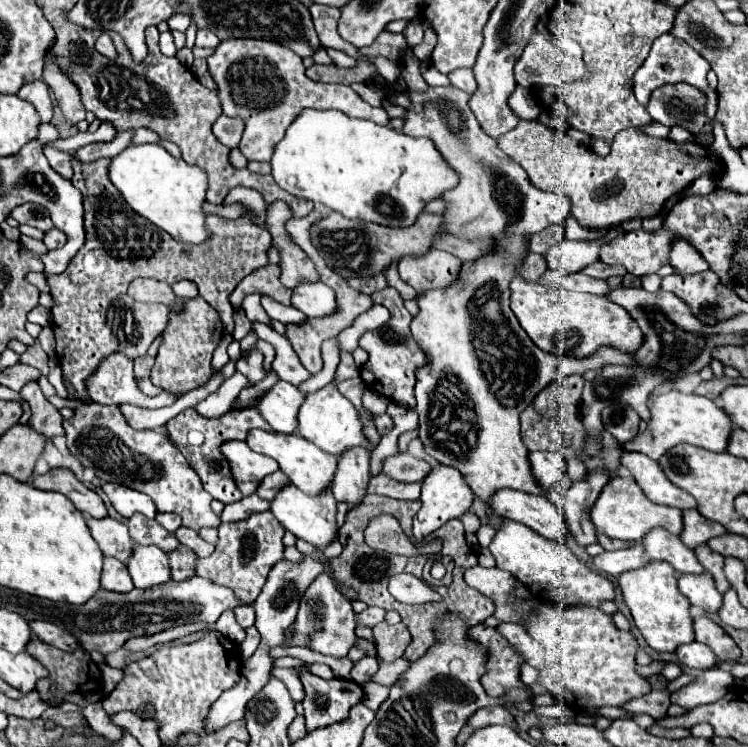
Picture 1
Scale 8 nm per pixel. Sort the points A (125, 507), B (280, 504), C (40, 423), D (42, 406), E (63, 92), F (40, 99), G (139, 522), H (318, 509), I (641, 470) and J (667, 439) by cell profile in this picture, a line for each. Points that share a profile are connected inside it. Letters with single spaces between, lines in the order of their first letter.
A
B H
C D
E
F
G
I
J

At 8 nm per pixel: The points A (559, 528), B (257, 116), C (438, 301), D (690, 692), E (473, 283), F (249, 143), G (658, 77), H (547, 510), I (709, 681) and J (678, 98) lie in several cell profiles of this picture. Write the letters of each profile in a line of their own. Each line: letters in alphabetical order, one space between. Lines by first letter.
A H
B F
C E
D I
G
J

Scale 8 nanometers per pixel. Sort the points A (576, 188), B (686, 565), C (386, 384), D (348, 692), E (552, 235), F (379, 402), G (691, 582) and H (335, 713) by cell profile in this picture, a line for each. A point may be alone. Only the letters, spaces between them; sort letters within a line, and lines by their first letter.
A
B
C
D H
E
F
G

